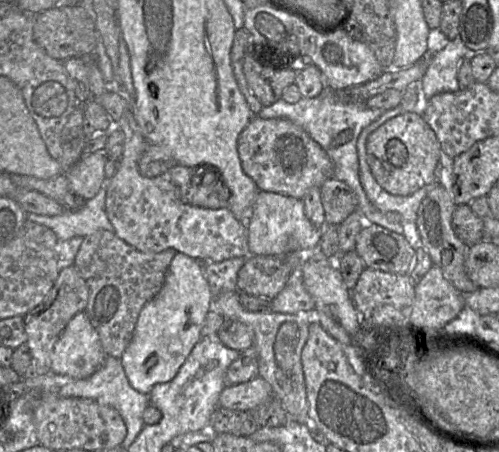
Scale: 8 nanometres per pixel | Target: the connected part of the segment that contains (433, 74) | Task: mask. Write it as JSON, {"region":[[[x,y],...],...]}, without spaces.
{"region":[[[460,36],[450,40],[438,53],[428,55],[428,67],[421,82],[427,99],[445,92],[461,90],[458,70],[464,60],[472,59],[477,52],[469,49]]]}

